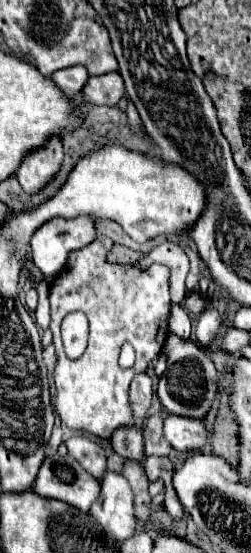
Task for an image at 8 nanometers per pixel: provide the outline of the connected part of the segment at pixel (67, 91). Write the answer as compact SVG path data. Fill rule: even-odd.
M71 66L65 70L57 70L51 76L55 86L65 94L65 98L73 98L83 88L87 78L89 76L87 76L87 70L83 66Z

